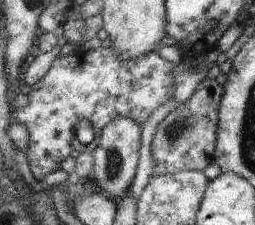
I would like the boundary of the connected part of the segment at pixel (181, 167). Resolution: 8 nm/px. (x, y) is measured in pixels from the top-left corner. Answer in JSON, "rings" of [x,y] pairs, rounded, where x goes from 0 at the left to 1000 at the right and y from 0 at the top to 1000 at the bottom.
{"rings":[[[847,347],[804,351],[776,373],[757,427],[710,480],[694,480],[631,542],[600,676],[616,711],[608,778],[686,773],[733,756],[812,756],[851,724],[859,524],[867,453],[882,427],[882,378]]]}

